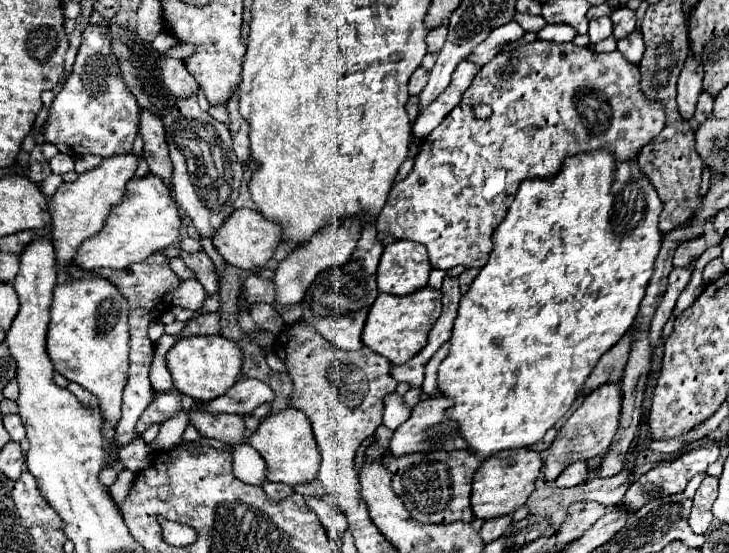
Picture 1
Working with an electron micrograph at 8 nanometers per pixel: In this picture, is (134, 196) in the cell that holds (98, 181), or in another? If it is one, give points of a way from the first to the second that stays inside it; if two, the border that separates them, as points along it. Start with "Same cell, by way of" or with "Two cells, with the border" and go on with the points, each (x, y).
Two cells, with the border (75, 258), (83, 241), (94, 237), (103, 228), (109, 213), (111, 213), (111, 209), (114, 209), (121, 203), (127, 183), (135, 176)

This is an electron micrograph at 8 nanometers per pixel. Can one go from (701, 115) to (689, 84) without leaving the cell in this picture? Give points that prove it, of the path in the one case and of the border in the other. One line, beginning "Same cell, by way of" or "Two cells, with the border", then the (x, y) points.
Two cells, with the border (693, 118), (698, 103), (699, 95), (703, 91)

